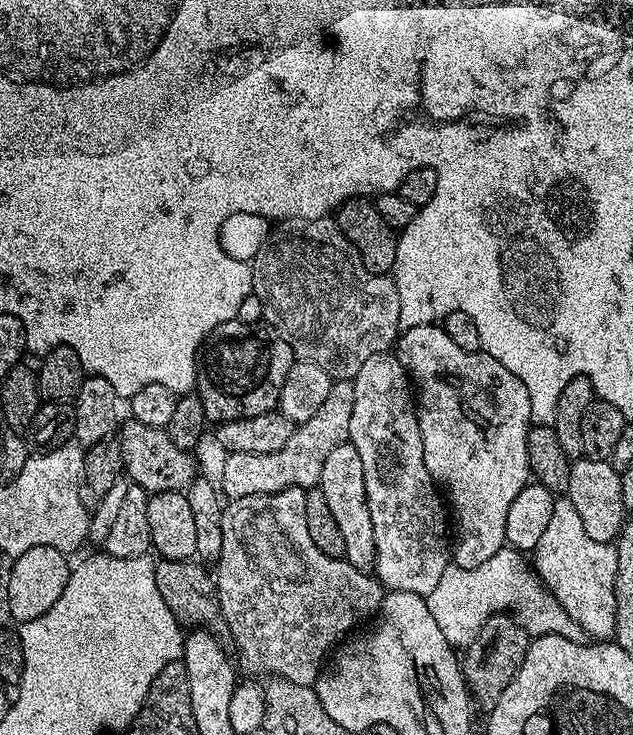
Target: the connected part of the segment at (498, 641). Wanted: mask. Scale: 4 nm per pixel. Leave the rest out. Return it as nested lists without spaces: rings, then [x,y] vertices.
[[[494,615],[481,627],[477,637],[462,652],[464,681],[468,683],[471,699],[484,710],[490,710],[502,698],[502,690],[510,686],[514,674],[526,658],[530,637],[526,629],[511,615]]]

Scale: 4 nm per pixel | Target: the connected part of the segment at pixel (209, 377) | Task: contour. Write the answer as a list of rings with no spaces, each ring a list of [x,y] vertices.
[[[231,320],[215,328],[204,341],[196,362],[195,395],[202,398],[202,410],[206,410],[209,422],[223,422],[238,418],[254,418],[254,414],[266,414],[279,405],[282,382],[286,382],[286,374],[290,374],[290,366],[298,357],[292,347],[273,328],[263,323],[243,324],[239,320]]]

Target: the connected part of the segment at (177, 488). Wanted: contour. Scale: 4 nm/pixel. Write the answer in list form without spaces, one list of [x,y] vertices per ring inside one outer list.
[[[128,418],[118,428],[118,439],[124,472],[131,483],[142,486],[148,493],[184,492],[197,479],[196,464],[189,453],[184,452],[174,442],[170,442],[167,431],[154,426],[142,426],[142,422]]]

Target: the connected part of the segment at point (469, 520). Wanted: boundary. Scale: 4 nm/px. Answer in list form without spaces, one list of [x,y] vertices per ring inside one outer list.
[[[439,323],[403,329],[398,337],[398,355],[418,401],[426,470],[430,470],[432,479],[446,493],[450,505],[454,525],[451,561],[460,568],[476,569],[505,547],[506,514],[514,498],[530,483],[526,458],[526,438],[532,424],[530,394],[526,394],[526,386],[502,362],[490,358],[483,350],[462,350]]]

